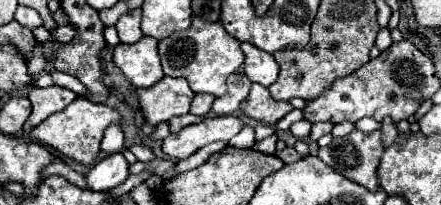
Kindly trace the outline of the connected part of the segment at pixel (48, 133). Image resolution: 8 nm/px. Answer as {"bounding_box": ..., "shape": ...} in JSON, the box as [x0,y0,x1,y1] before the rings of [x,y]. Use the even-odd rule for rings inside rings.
{"bounding_box":[30,97,120,165],"shape":[[[78,97],[64,111],[54,113],[48,119],[44,119],[44,123],[40,123],[30,133],[30,139],[36,139],[42,145],[52,147],[54,151],[58,151],[60,155],[64,155],[68,159],[76,159],[84,165],[90,165],[90,163],[96,161],[96,157],[100,153],[100,141],[102,141],[104,129],[110,123],[120,123],[120,115],[118,115],[116,109],[102,105],[102,103],[92,103],[84,97]]]}

